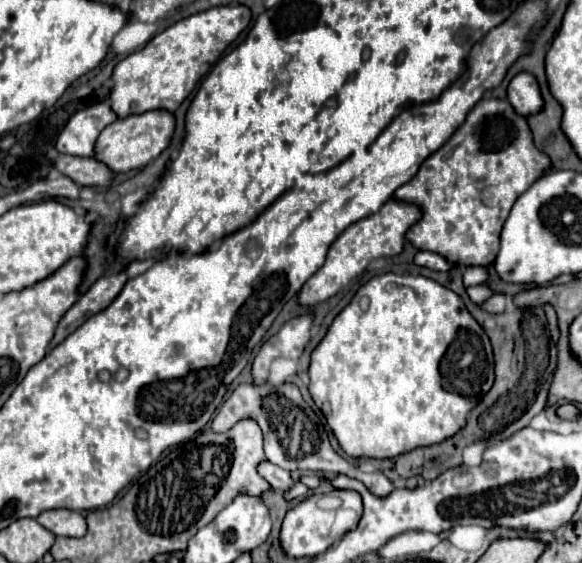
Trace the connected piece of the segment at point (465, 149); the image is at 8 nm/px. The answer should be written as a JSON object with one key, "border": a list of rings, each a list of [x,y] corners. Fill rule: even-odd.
{"border":[[[494,97],[482,99],[472,107],[464,123],[452,133],[452,137],[420,165],[416,177],[394,191],[396,201],[412,203],[420,207],[422,213],[420,221],[416,221],[406,231],[406,239],[416,249],[442,255],[452,265],[462,265],[462,267],[490,265],[498,255],[500,231],[514,201],[550,167],[552,167],[550,157],[540,149],[536,149],[532,141],[526,117],[518,115],[514,107],[508,103],[508,99],[494,99]]]}

